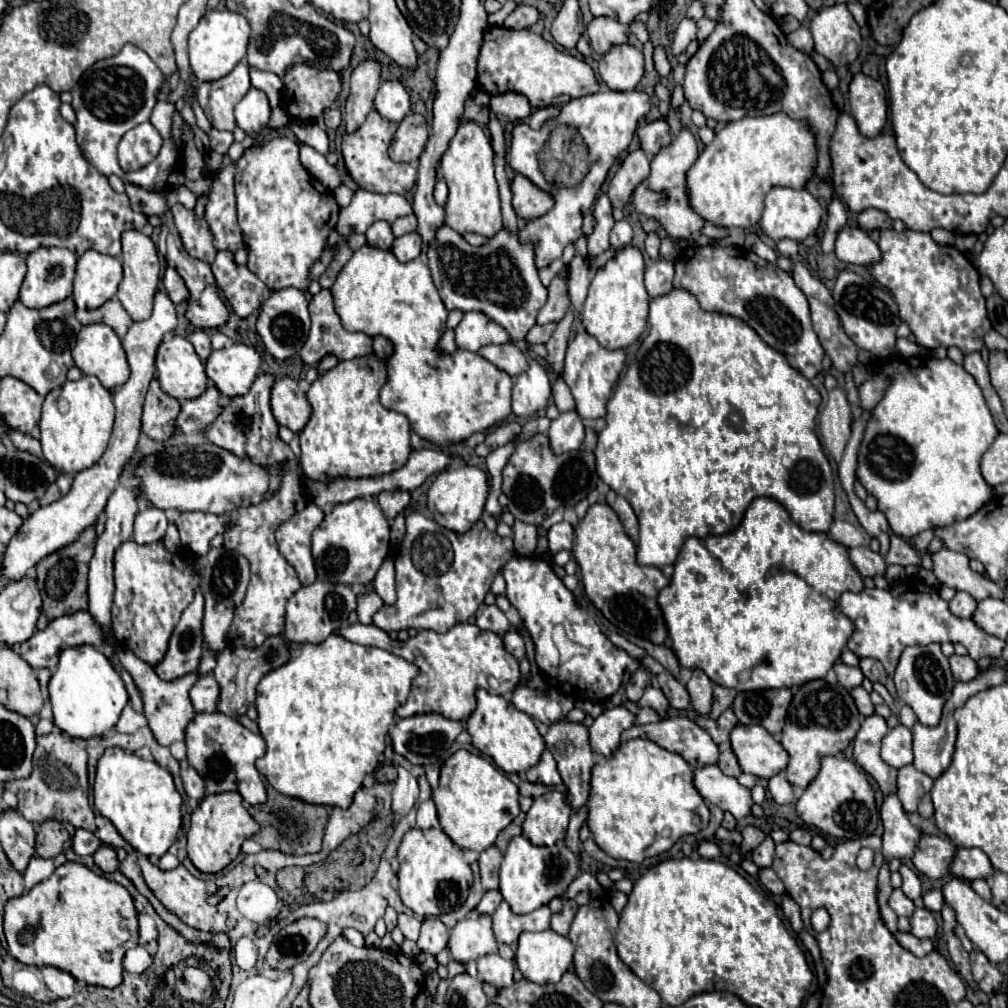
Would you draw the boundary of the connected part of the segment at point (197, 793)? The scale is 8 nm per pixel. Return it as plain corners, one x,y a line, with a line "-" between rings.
187,759
181,761
181,779
183,779
183,785
185,785
185,793
187,793
191,799
201,801
201,799
205,797
205,783
203,783
203,779
199,777
199,773
189,765

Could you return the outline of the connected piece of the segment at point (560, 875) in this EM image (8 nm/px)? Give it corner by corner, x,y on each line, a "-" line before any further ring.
519,835
511,839
503,855
501,871
499,871
499,877
501,877
499,891
503,899
509,903
513,913
525,915
539,909
541,905
547,905
553,897
561,897
577,875
579,875
577,857
565,845
553,847
553,849
537,847
527,837

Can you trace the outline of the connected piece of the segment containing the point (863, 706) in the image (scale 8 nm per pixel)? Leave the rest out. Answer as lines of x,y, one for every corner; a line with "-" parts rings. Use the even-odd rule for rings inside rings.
855,687
855,689
851,689
849,693
851,693
851,697
855,699
855,705
857,705
857,709
859,709
861,715
867,717
867,715
873,713
873,703
871,703
871,699
869,699
869,693
867,693
863,687

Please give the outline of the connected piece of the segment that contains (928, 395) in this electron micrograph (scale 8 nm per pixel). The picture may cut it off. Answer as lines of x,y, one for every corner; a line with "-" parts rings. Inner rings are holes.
893,357
891,361
883,361
883,365
879,365
879,373
885,375
889,379
889,385
883,393
883,399
875,405
875,409
871,411
871,417
865,425
865,435
863,435
863,441
859,445
859,463
857,463
857,479
859,483
867,489
869,495
873,495
879,503
879,511
887,517
889,521
889,527
893,529
893,533
897,533
899,537
905,537
905,539
911,539
915,537
919,531
925,531
925,529
933,529
933,527
945,527
945,525
951,525
951,523
957,523
957,521
963,521
967,517
971,517
973,513
977,513
989,499
991,499
991,487
985,483
985,479
981,477
981,471
979,471
979,463
981,463
981,457
983,453
989,449
991,441
995,441
995,437
999,435
995,423
993,423
993,417
991,417
991,411
983,399
983,393
979,389
979,385
975,383
975,379
957,363
953,363
949,357
945,359
937,359
937,357
909,357
909,359
903,359
903,357

